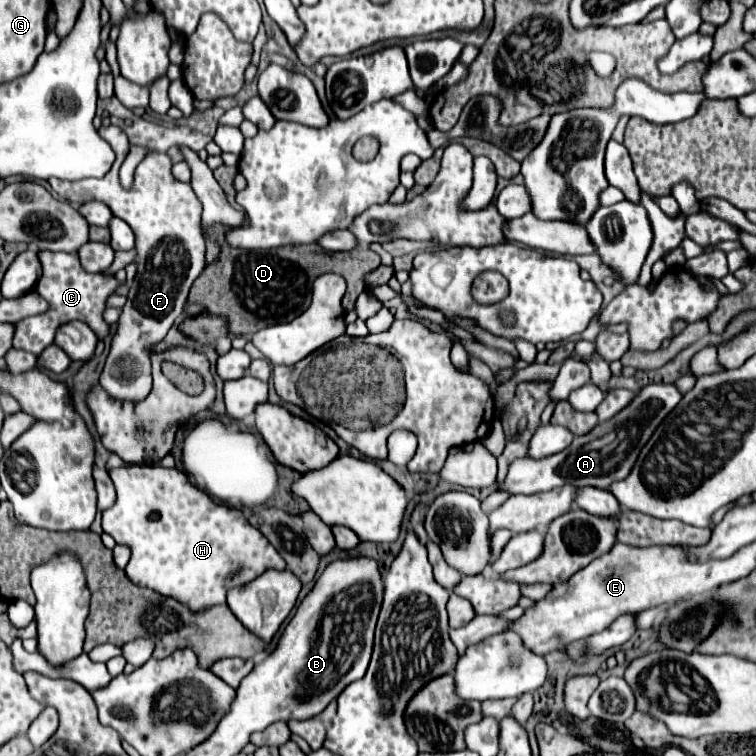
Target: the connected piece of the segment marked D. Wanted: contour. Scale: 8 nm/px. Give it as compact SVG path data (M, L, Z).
M221 241L221 257L215 265L205 267L191 287L189 303L203 303L211 313L225 317L227 327L235 335L253 335L263 327L275 323L287 323L307 311L311 303L313 281L327 271L339 273L347 281L345 313L353 311L355 299L367 289L365 275L381 265L381 259L369 245L359 243L351 251L327 253L319 245L287 245L267 251L245 251L235 249Z

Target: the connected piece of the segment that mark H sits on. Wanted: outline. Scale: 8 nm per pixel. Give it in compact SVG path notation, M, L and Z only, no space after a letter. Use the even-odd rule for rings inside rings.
M125 465L111 469L109 477L117 489L117 501L113 507L103 511L103 531L109 533L119 545L131 549L131 559L125 573L131 581L135 581L135 585L155 589L155 593L163 593L165 597L175 597L175 601L187 605L187 609L203 613L203 609L211 609L211 605L223 605L225 593L231 587L249 583L267 569L285 569L283 557L263 537L263 533L259 533L259 529L249 525L241 509L215 503L207 493L191 485L185 473L165 469L161 465ZM151 513L159 513L159 519L153 521ZM235 569L239 569L239 575L231 581L229 573Z

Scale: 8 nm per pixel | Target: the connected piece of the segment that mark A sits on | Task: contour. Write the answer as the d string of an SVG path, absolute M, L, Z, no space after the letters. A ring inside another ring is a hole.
M647 385L643 387L637 397L631 401L629 407L625 407L621 413L617 413L611 421L599 423L593 431L589 431L583 437L575 437L573 443L563 449L561 453L555 453L551 457L543 459L517 459L509 467L509 475L501 489L507 489L509 493L517 495L531 495L547 489L555 489L559 485L573 485L573 487L597 487L607 489L613 481L621 481L631 471L633 463L637 461L639 449L649 441L651 433L657 429L657 425L675 409L675 405L683 399L683 393L675 385Z

